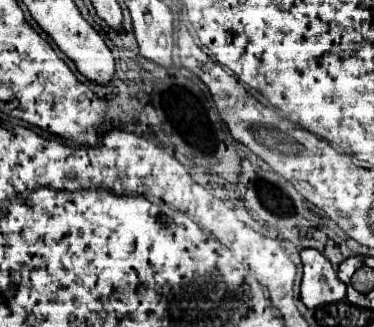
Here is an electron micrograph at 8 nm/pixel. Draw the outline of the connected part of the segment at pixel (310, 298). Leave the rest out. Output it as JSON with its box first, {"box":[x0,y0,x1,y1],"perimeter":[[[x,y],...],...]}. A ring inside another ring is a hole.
{"box":[301,250,347,310],"perimeter":[[[301,250],[303,260],[303,282],[301,282],[301,302],[315,310],[319,306],[339,302],[345,298],[347,286],[337,278],[331,262],[317,250]]]}

